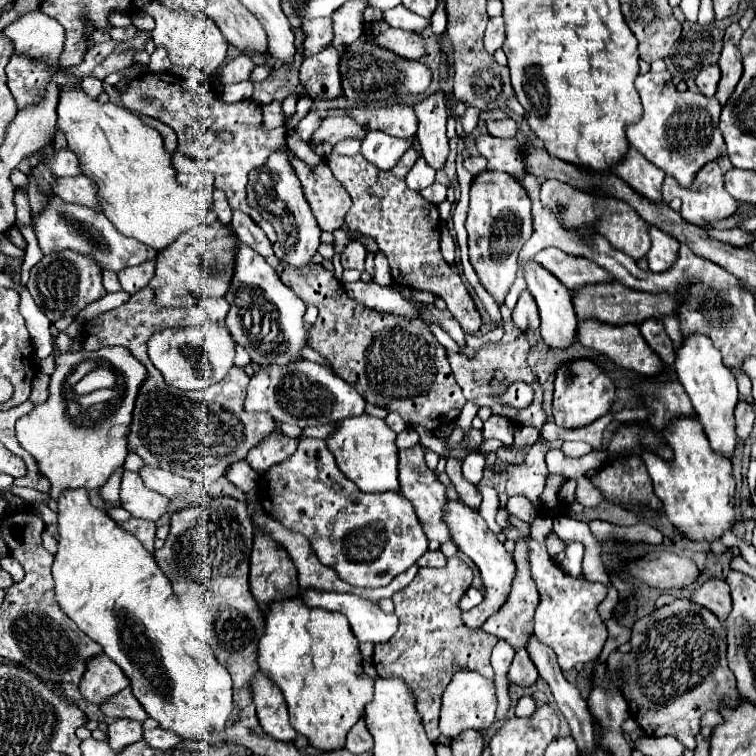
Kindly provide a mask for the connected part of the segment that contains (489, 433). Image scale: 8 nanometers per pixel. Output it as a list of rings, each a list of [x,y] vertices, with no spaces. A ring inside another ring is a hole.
[[[492,413],[488,421],[484,421],[484,429],[482,429],[482,435],[484,439],[500,439],[504,445],[512,445],[512,433],[508,431],[508,425],[510,425],[510,419],[504,417],[504,415],[496,415]]]

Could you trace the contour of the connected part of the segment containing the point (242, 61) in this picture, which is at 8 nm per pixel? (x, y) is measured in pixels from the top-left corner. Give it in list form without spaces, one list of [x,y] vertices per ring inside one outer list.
[[[238,55],[236,59],[232,59],[230,63],[224,65],[224,69],[220,71],[220,85],[228,85],[228,83],[240,83],[240,81],[248,81],[250,73],[254,69],[254,63],[248,55]]]

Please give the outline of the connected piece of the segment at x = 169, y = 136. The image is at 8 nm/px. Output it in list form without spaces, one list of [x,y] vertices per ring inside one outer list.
[[[158,121],[158,125],[156,125],[156,131],[162,135],[162,139],[164,139],[164,149],[166,149],[166,153],[170,153],[170,155],[174,155],[174,151],[176,151],[176,133],[168,127],[168,125],[164,125],[164,123],[160,123]]]

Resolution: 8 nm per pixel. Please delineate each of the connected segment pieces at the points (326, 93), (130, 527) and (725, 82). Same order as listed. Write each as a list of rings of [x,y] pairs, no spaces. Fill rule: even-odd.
[[[334,45],[304,59],[300,67],[300,81],[312,99],[336,97],[342,93],[340,83],[340,53]]]
[[[128,519],[122,523],[122,527],[126,531],[130,531],[132,535],[136,535],[144,547],[154,553],[154,531],[156,531],[156,523],[152,521],[146,521],[146,519]]]
[[[730,23],[730,27],[724,33],[724,47],[722,47],[722,55],[720,55],[720,69],[722,69],[722,79],[718,83],[718,91],[716,97],[718,101],[724,105],[728,95],[732,93],[732,89],[736,87],[736,83],[740,81],[742,75],[742,59],[740,59],[740,51],[738,51],[738,41],[742,35],[742,27],[738,23]]]

